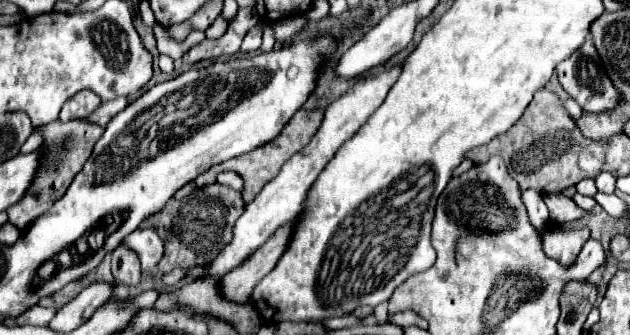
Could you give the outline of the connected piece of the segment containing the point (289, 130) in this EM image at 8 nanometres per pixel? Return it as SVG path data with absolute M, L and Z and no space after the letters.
M322 108L312 110L312 112L310 112L310 110L298 110L274 140L270 140L268 144L262 144L262 146L254 148L254 150L248 152L248 154L236 156L236 158L232 158L232 160L228 160L228 162L222 162L222 164L210 168L208 172L204 172L202 176L196 178L196 184L198 184L198 186L214 184L214 182L216 182L216 176L218 176L220 172L232 170L232 172L240 174L242 180L244 180L244 188L242 188L242 198L244 198L244 202L246 202L246 204L252 202L252 200L256 198L256 194L262 190L262 186L264 186L266 182L270 182L270 180L280 172L282 164L310 142L310 138L312 138L314 132L318 130L318 124L322 122L322 116L324 116L324 110L322 110Z

